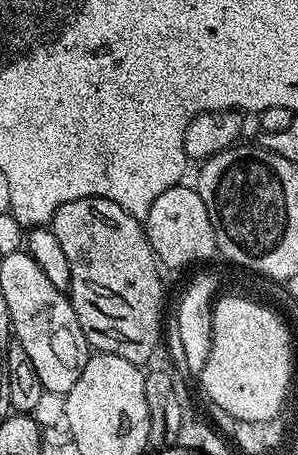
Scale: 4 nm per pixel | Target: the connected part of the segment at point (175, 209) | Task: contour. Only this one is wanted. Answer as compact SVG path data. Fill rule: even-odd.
M180 182L175 187L159 195L157 202L149 206L145 221L147 240L155 251L155 259L164 269L187 268L190 264L199 264L212 255L216 255L215 231L213 222L209 222L209 210L201 202L201 194L194 187L186 188Z

